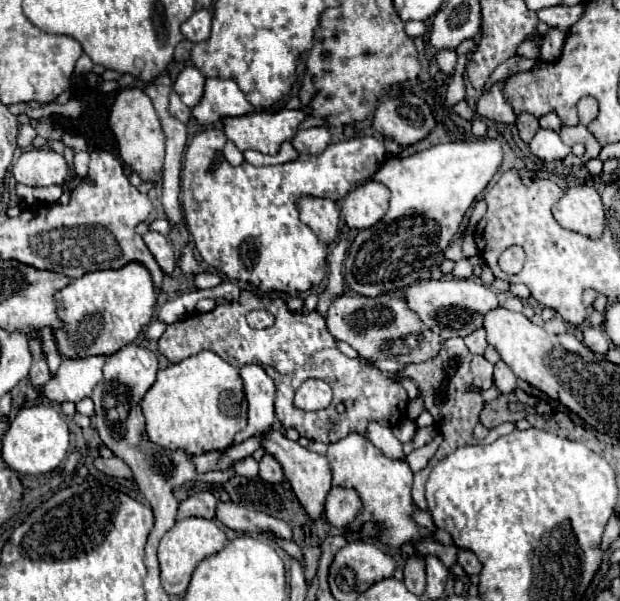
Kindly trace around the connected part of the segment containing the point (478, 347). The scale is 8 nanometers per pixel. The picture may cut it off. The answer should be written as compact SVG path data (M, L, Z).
M481 327L481 329L473 331L473 333L469 333L469 335L465 337L465 345L469 347L469 351L471 351L471 353L475 353L475 355L483 355L483 351L487 349L485 329Z

